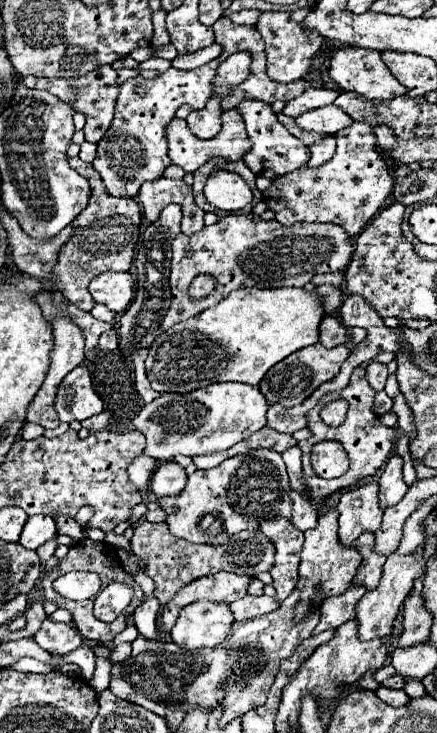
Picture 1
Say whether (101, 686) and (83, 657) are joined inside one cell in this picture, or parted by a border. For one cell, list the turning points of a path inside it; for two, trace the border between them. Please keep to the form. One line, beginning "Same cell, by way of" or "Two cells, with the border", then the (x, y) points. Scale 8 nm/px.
Two cells, with the border (89, 682), (92, 680), (92, 677), (94, 677), (97, 658)

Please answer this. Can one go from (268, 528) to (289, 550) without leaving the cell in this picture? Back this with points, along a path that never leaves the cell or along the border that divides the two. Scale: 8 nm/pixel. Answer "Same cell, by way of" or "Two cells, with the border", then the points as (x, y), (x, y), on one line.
Same cell, by way of (280, 540)

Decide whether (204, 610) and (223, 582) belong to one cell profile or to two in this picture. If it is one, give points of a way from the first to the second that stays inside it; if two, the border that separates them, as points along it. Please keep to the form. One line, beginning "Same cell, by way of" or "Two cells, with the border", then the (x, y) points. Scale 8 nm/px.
Two cells, with the border (170, 633), (176, 624), (177, 618), (180, 616), (181, 610), (186, 605), (203, 600), (229, 604)

